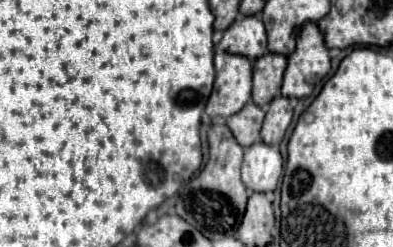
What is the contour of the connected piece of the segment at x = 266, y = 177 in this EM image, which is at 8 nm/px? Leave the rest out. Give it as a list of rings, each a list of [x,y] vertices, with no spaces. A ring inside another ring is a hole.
[[[253,143],[245,149],[241,177],[247,189],[267,193],[273,191],[283,175],[283,157],[277,147]]]

